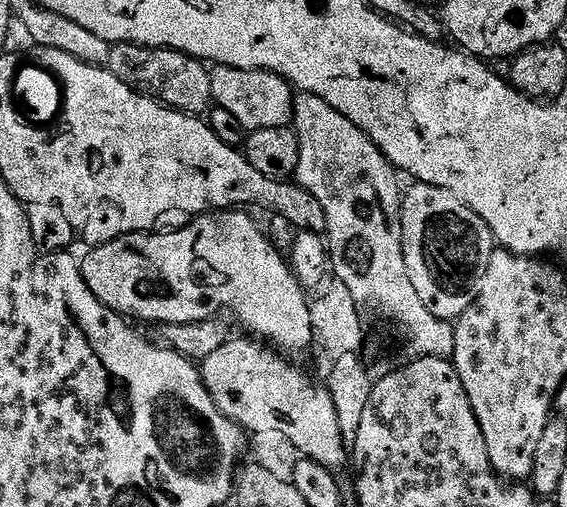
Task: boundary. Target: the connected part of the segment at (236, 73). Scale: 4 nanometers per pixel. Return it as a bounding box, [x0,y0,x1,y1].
[210,65,296,131]

